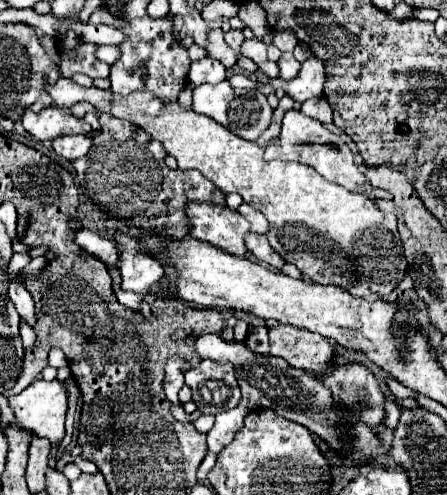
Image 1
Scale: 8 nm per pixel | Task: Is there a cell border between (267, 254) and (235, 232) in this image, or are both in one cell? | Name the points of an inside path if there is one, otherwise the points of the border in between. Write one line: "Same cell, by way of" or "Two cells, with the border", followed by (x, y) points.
Two cells, with the border (250, 232), (246, 235), (245, 240), (245, 244), (247, 245), (247, 248), (250, 250), (250, 252)

